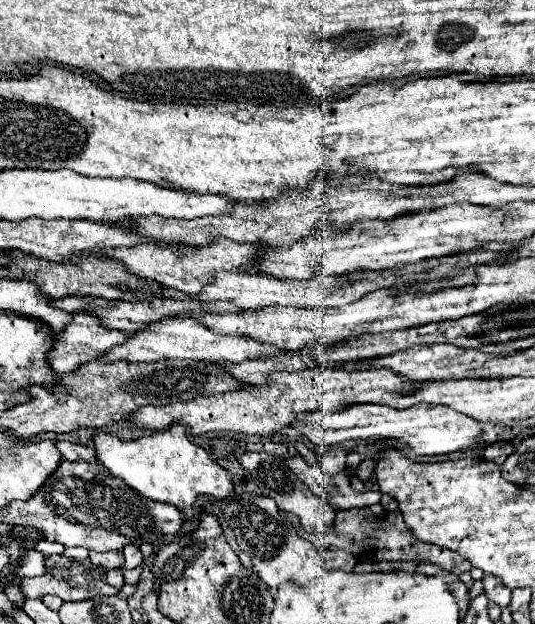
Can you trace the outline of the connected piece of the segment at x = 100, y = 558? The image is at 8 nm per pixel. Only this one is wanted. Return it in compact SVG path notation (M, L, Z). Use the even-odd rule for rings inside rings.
M90 551L90 561L98 567L104 569L122 569L124 565L124 557L122 551L108 551L108 553L98 553L98 551Z

